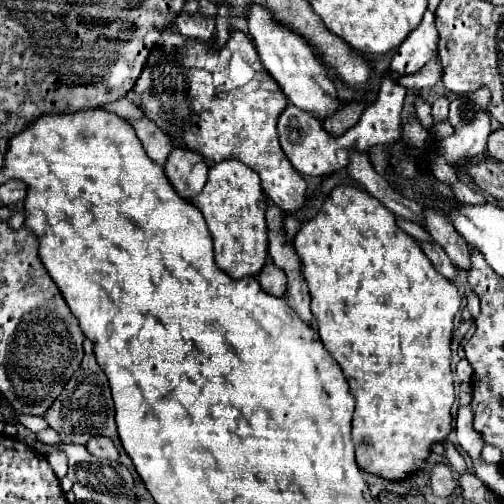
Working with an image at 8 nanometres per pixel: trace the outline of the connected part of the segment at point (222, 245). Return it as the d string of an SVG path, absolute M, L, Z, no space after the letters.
M224 160L210 168L204 190L192 200L204 214L214 240L216 266L230 278L258 276L268 258L268 232L264 218L264 196L258 174L238 160Z

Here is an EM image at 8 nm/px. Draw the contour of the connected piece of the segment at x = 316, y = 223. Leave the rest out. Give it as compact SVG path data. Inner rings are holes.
M340 186L334 188L332 194L328 196L328 200L324 202L322 210L318 212L318 216L314 220L310 220L308 224L302 226L302 230L296 234L294 238L294 246L296 252L302 258L302 272L306 276L308 288L310 288L310 296L312 296L312 314L316 318L318 324L318 332L322 338L322 344L326 346L326 350L332 354L332 358L338 362L338 366L342 368L346 382L350 384L350 390L356 398L356 410L354 410L354 422L352 422L352 440L356 446L356 462L364 472L376 474L384 480L392 480L392 482L400 482L406 480L418 472L424 470L432 446L436 442L444 442L452 430L452 414L450 408L454 404L454 378L452 378L452 370L450 370L450 342L452 342L452 330L454 330L454 318L460 310L460 294L456 290L456 286L440 276L436 272L436 268L432 268L432 262L424 256L424 252L420 252L416 248L416 240L408 234L404 234L402 230L398 230L392 212L388 212L388 208L384 208L376 198L368 196L368 192L358 190L354 186Z

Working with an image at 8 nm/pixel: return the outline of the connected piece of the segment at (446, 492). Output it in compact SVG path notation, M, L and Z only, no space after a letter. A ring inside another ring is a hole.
M436 464L432 468L432 476L430 476L430 482L432 482L432 492L436 496L450 496L456 492L456 480L454 480L454 474L450 470L450 466L446 464Z

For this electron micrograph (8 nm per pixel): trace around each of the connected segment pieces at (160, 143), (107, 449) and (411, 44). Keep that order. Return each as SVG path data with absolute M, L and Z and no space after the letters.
M142 116L140 120L134 120L134 118L126 118L136 136L140 138L146 154L160 166L164 166L166 158L168 158L168 152L170 152L170 144L168 144L168 134L162 132L160 128L156 128L156 124L152 120L148 120L146 116Z
M94 436L92 440L88 440L88 444L86 444L86 448L88 448L88 452L92 454L92 456L96 456L96 458L106 458L106 460L118 460L118 450L116 450L116 446L112 444L112 440L108 440L108 438L104 438L104 436Z
M426 12L420 26L410 32L410 36L396 50L390 70L400 76L416 74L426 62L438 54L438 30L434 26L434 14Z

